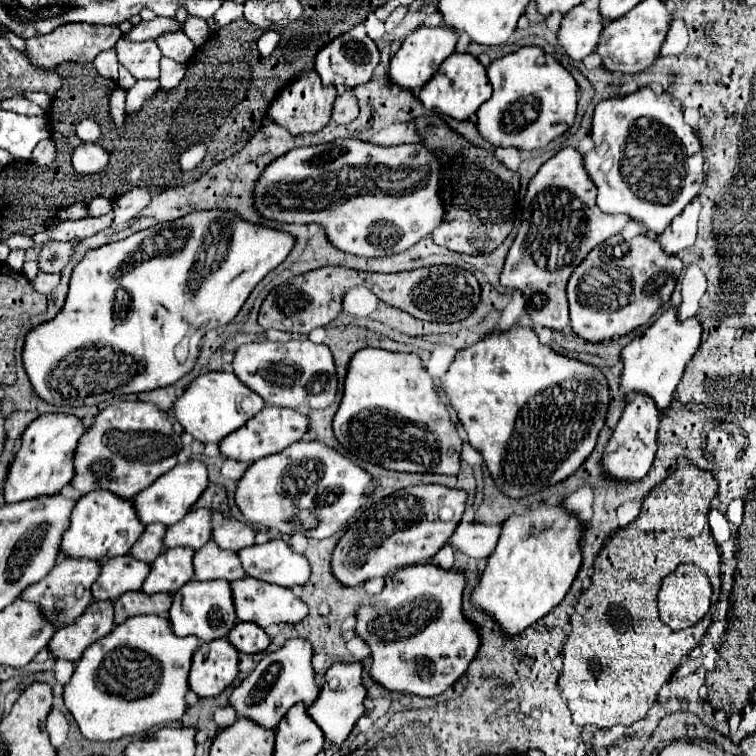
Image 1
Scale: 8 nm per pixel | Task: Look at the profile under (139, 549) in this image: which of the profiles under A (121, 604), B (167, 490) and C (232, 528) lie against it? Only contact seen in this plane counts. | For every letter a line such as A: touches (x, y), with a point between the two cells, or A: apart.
A: apart
B: touches (157, 522)
C: apart

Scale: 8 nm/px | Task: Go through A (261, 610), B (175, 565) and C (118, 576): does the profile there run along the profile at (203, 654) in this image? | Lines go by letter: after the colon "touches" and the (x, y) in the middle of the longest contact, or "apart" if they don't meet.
A: apart
B: apart
C: apart

